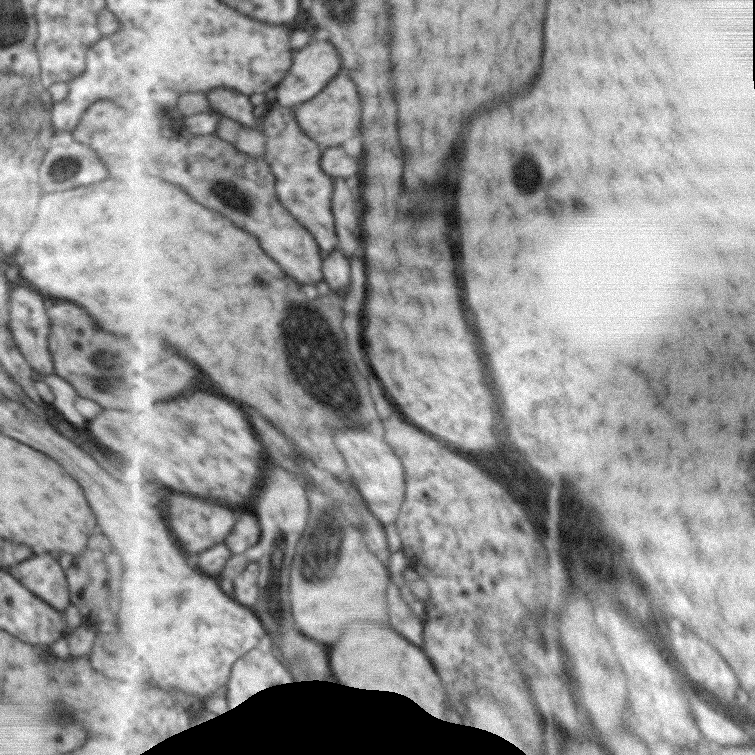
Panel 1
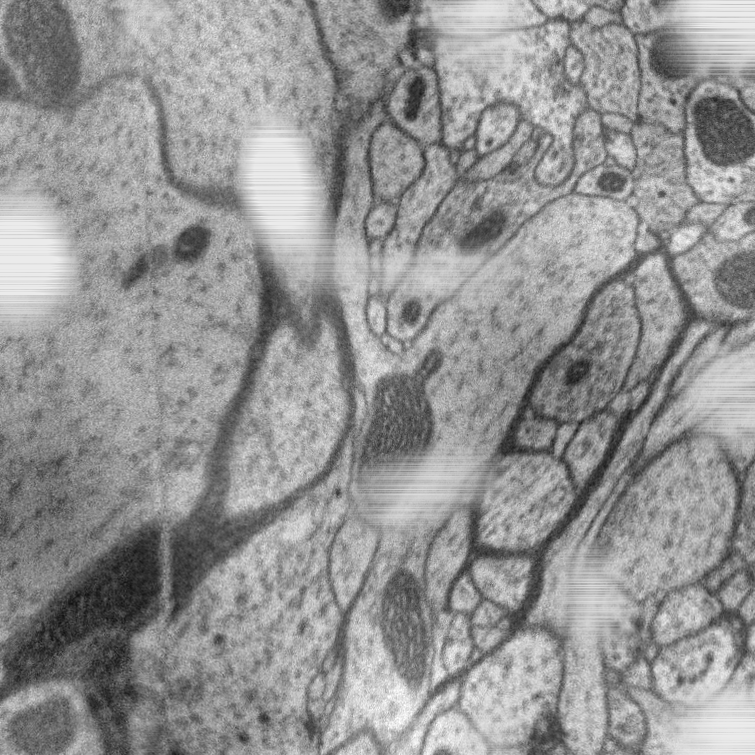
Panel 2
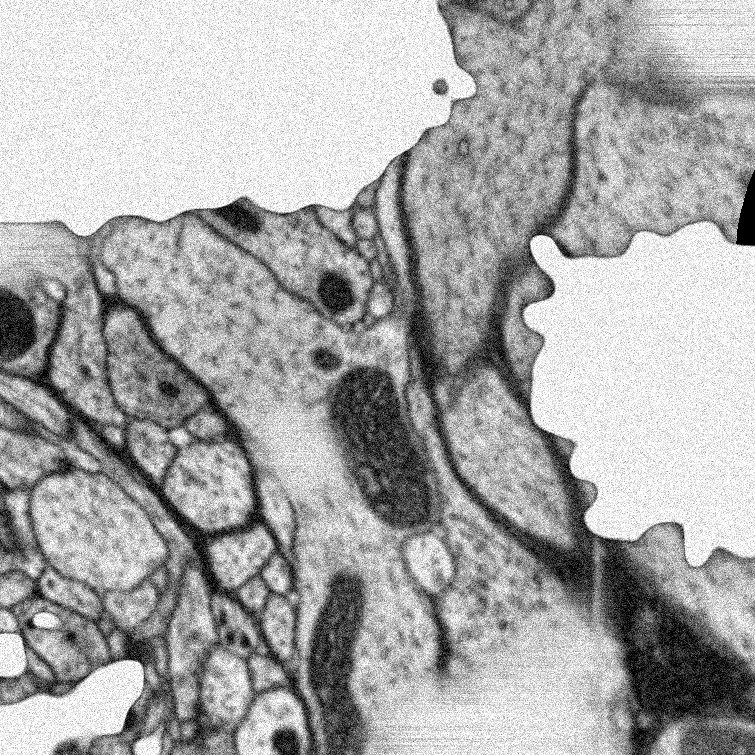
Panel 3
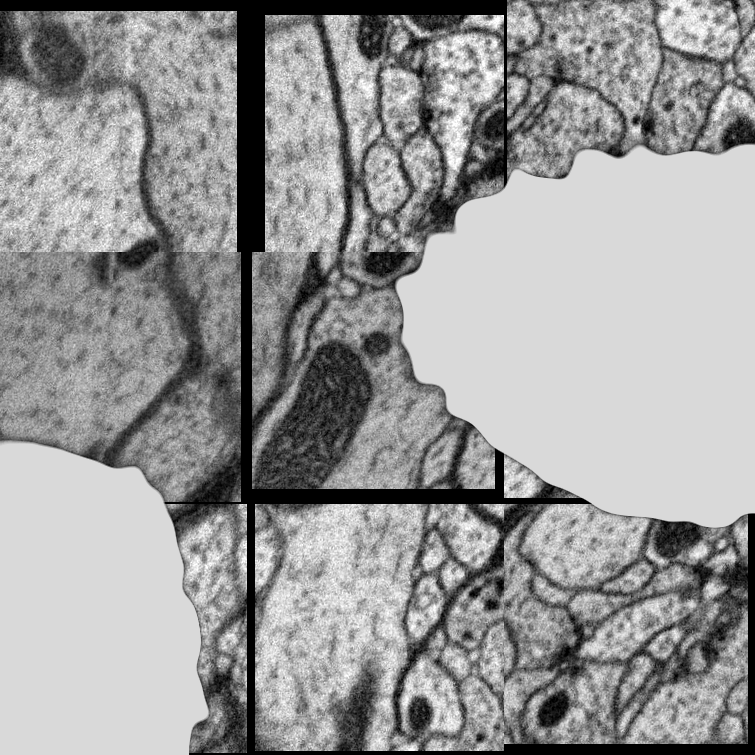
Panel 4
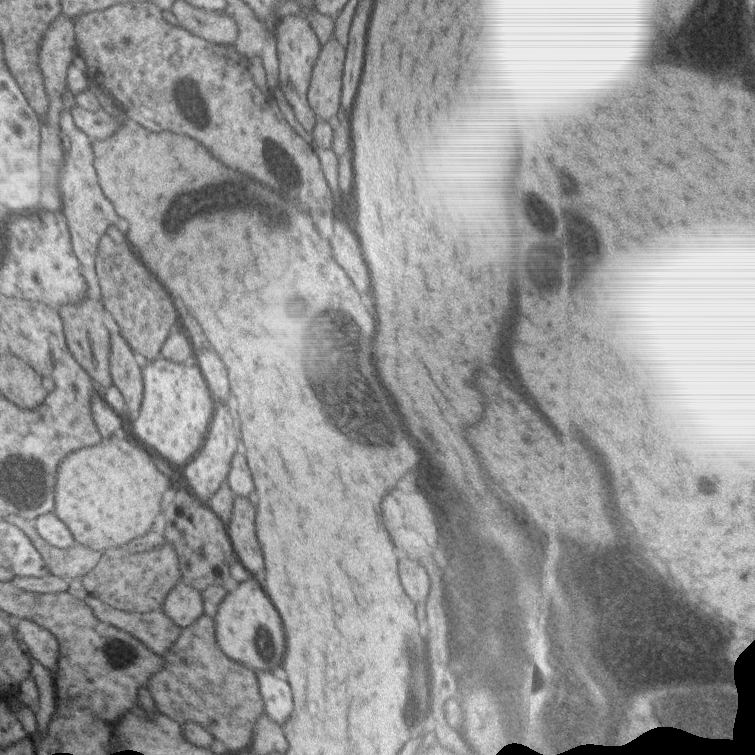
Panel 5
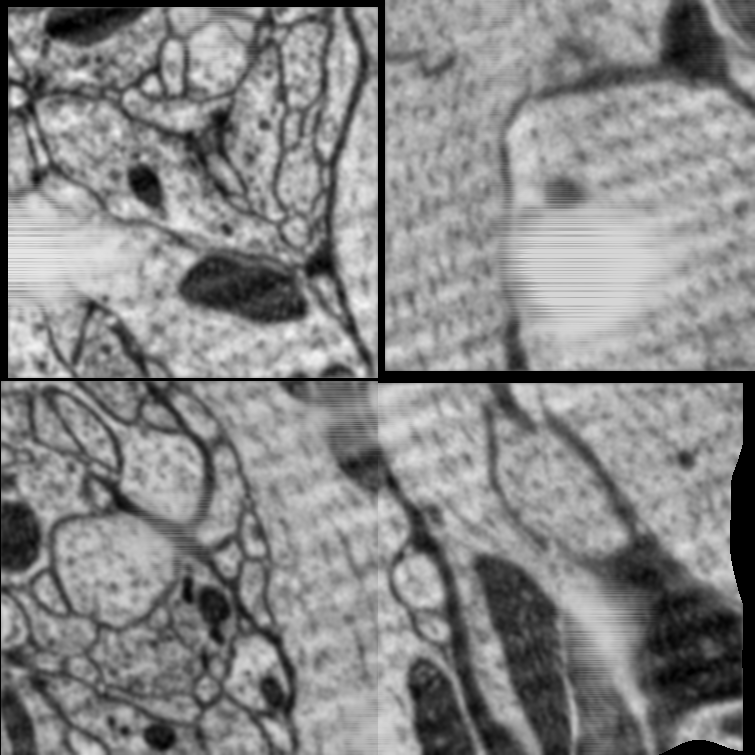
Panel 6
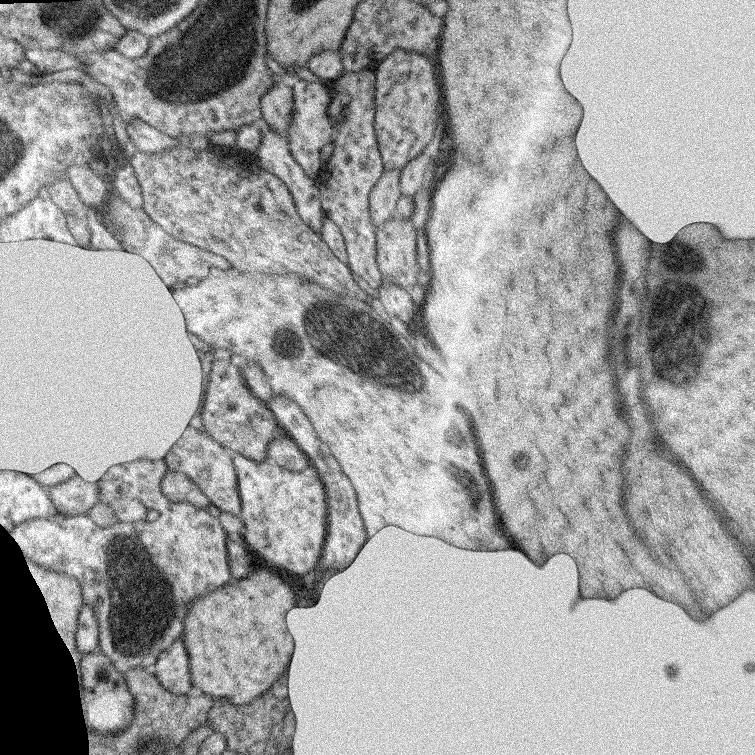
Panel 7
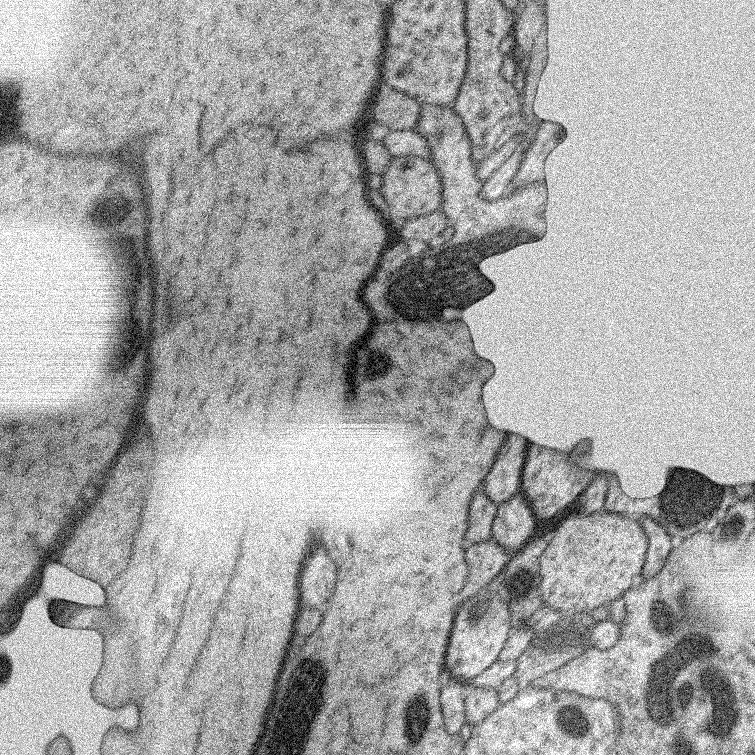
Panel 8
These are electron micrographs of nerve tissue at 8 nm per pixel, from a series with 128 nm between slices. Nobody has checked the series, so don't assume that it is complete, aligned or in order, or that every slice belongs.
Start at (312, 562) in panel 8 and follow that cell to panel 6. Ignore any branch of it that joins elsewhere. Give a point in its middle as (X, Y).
(418, 583)

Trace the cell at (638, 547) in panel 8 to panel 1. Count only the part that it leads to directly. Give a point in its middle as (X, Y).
(16, 490)

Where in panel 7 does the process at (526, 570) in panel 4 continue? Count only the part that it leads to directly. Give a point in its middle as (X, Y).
(259, 728)

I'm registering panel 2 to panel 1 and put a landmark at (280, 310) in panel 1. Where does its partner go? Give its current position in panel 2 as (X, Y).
(425, 389)

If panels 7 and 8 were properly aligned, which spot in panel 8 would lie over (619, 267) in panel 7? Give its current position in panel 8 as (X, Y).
(183, 212)

